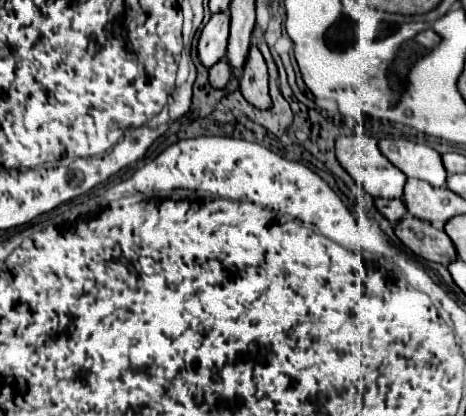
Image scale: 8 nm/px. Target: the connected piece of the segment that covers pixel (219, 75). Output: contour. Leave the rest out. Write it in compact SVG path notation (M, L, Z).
M226 60L214 64L214 66L208 70L208 82L210 82L210 86L216 88L216 90L224 90L226 84L228 84L228 80L230 80L230 76L232 76L232 70L228 68L228 62L226 62Z

